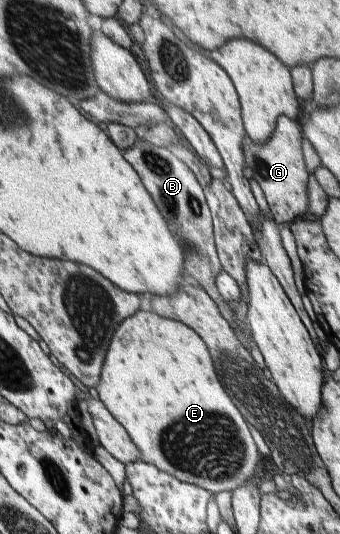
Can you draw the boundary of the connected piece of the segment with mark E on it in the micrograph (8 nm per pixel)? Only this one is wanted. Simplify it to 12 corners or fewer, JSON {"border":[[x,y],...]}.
{"border":[[183,322],[115,330],[96,387],[141,460],[210,494],[262,455]]}

